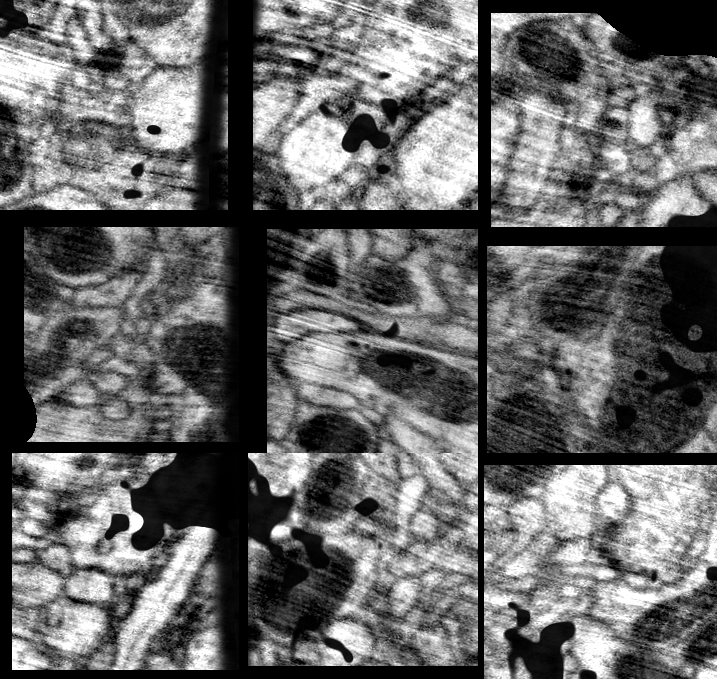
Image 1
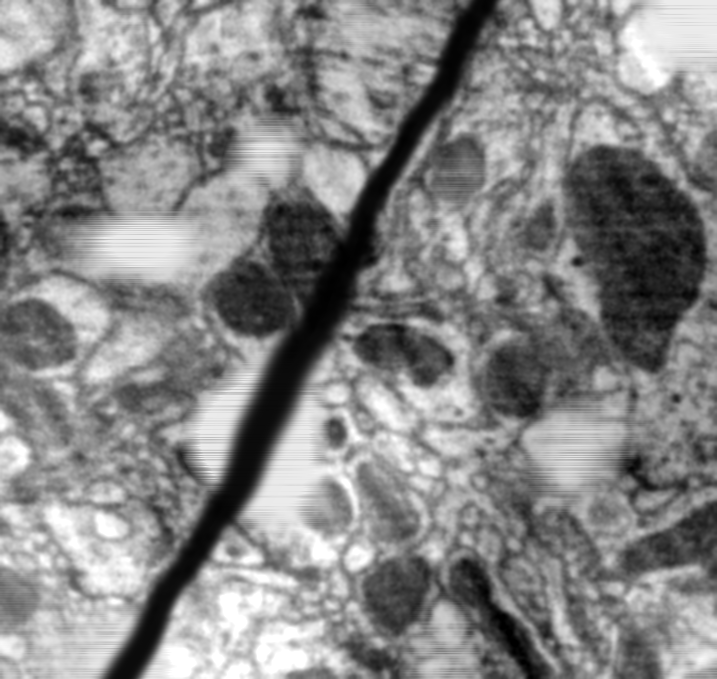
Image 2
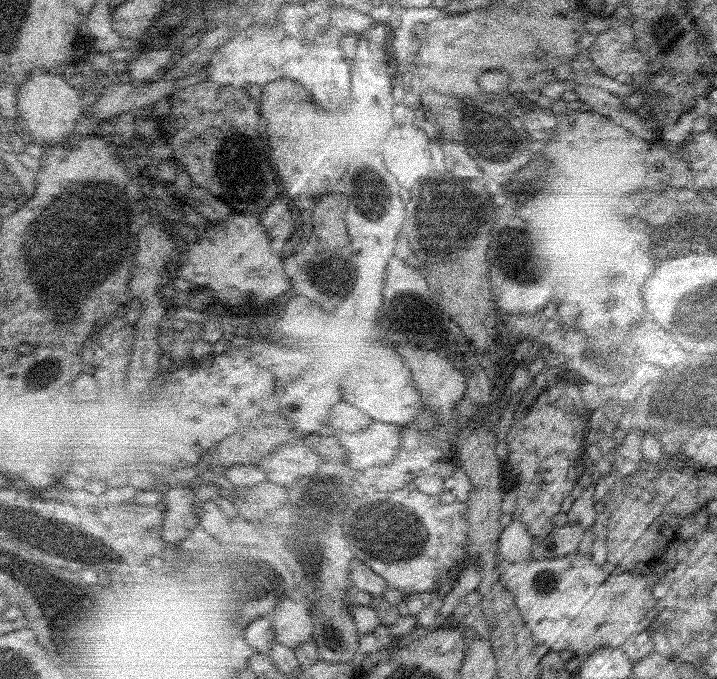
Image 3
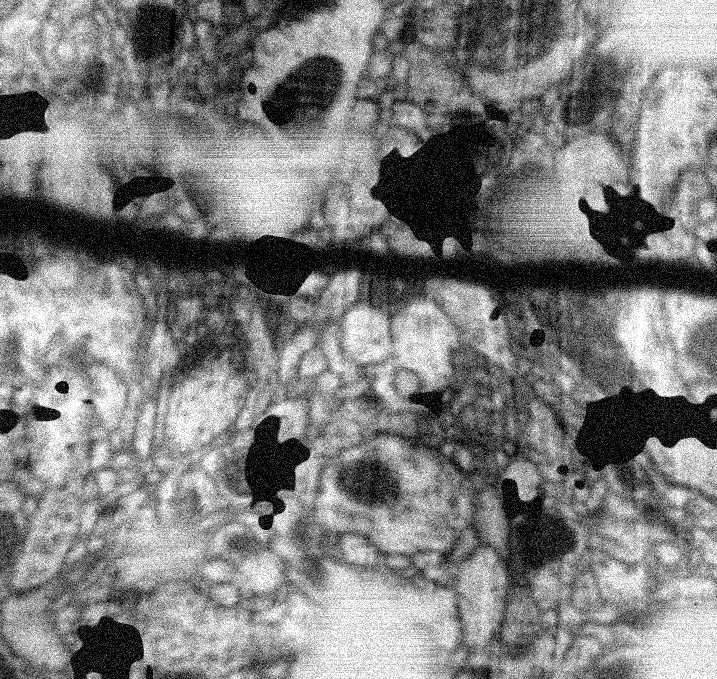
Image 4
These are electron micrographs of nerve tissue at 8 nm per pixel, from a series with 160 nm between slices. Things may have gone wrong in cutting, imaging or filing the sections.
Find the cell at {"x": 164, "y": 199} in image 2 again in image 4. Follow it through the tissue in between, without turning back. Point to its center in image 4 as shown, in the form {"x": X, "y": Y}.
{"x": 591, "y": 176}

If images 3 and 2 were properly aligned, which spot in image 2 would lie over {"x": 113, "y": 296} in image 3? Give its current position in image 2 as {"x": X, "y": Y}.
{"x": 591, "y": 285}

